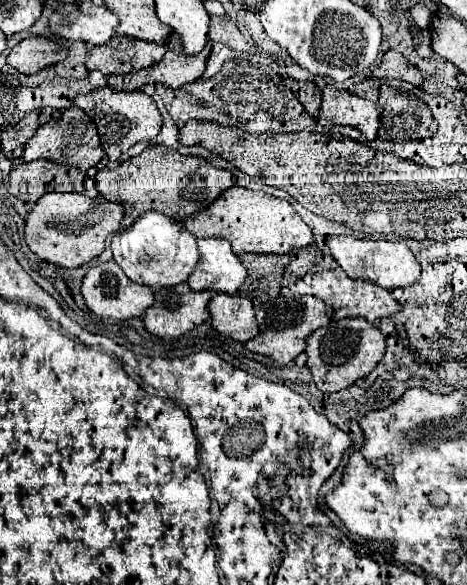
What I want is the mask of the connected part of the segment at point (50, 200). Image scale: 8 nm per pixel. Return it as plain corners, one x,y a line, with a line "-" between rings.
46,193
26,217
26,245
40,259
60,267
80,267
104,251
106,237
120,231
124,209
120,203
90,199
82,193

